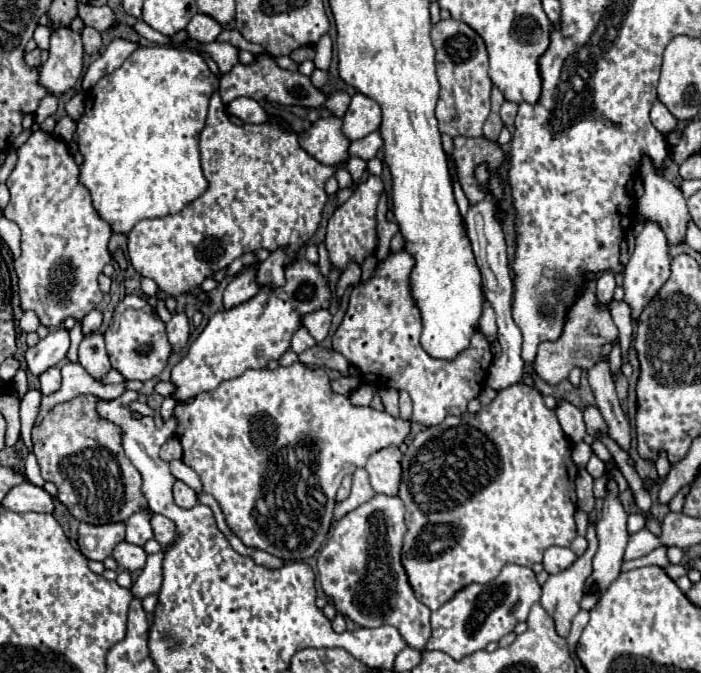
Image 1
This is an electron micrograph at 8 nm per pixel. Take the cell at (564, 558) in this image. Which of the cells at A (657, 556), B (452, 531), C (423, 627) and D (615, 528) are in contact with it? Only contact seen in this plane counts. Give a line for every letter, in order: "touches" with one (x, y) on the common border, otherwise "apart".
A: apart
B: touches (552, 546)
C: apart
D: apart

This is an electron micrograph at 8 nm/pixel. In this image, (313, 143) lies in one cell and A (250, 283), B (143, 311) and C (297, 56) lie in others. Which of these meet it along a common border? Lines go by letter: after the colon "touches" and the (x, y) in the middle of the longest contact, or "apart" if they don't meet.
A: apart
B: apart
C: apart

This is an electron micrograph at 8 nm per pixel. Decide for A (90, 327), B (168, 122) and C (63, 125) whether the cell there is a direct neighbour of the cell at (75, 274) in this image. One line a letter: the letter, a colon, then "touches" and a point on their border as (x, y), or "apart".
A: touches (87, 313)
B: touches (91, 201)
C: touches (60, 138)

